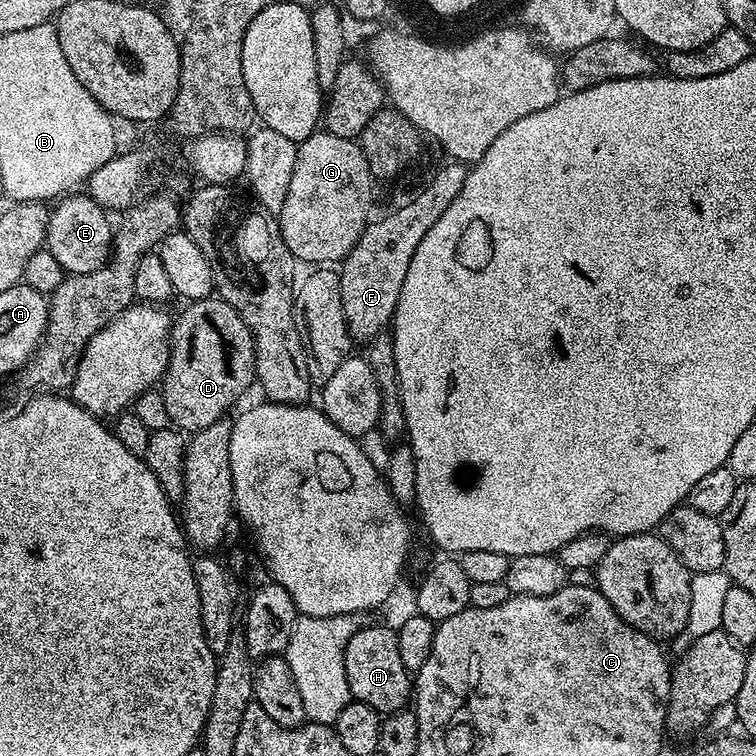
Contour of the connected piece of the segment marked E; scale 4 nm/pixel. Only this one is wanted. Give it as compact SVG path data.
M76 192L61 197L51 209L46 230L46 250L54 254L54 258L69 275L86 274L98 271L111 256L113 250L113 223L109 222L107 211L88 194Z

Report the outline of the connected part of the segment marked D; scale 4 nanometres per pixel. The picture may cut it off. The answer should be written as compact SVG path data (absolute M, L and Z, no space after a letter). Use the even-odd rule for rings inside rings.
M219 298L194 300L188 309L173 319L168 338L168 368L164 372L162 391L166 398L166 410L170 414L171 427L195 434L206 426L214 426L225 419L228 407L253 383L255 370L255 341L239 311Z

